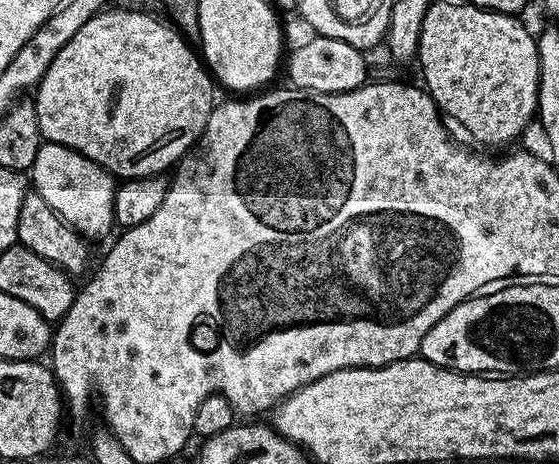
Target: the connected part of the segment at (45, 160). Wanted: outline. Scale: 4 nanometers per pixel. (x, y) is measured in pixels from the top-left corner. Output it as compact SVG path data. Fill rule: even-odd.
M42 143L39 147L39 155L35 155L35 163L31 170L31 185L35 192L43 195L45 202L82 237L86 239L105 237L109 233L109 228L114 228L113 204L117 185L113 174L108 173L99 163L87 159L81 153L76 153L74 149Z

